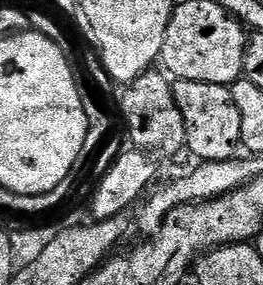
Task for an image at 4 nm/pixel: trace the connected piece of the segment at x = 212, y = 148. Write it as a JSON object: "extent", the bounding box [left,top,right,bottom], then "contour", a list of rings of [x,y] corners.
{"extent":[173,80,243,162],"contour":[[[177,80],[173,82],[173,95],[175,104],[179,104],[179,112],[183,112],[188,153],[193,153],[201,162],[222,162],[238,153],[243,120],[239,120],[239,108],[235,108],[230,87],[195,80]]]}

